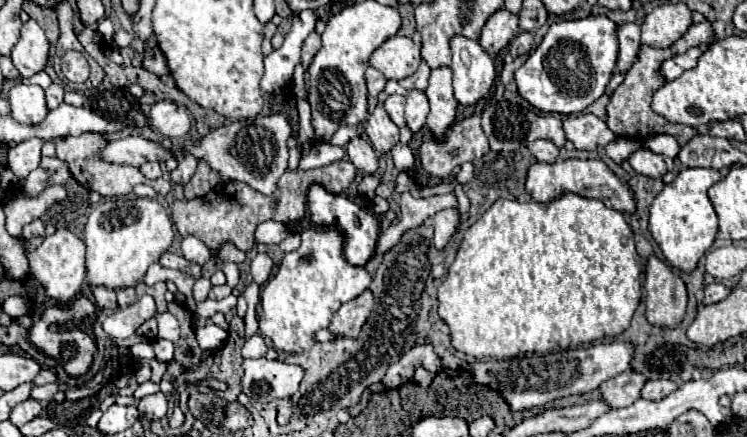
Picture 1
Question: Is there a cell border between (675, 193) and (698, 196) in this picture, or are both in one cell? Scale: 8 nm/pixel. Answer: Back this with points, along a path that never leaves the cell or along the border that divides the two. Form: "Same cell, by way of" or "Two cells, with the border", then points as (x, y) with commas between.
Same cell, by way of (676, 194)

